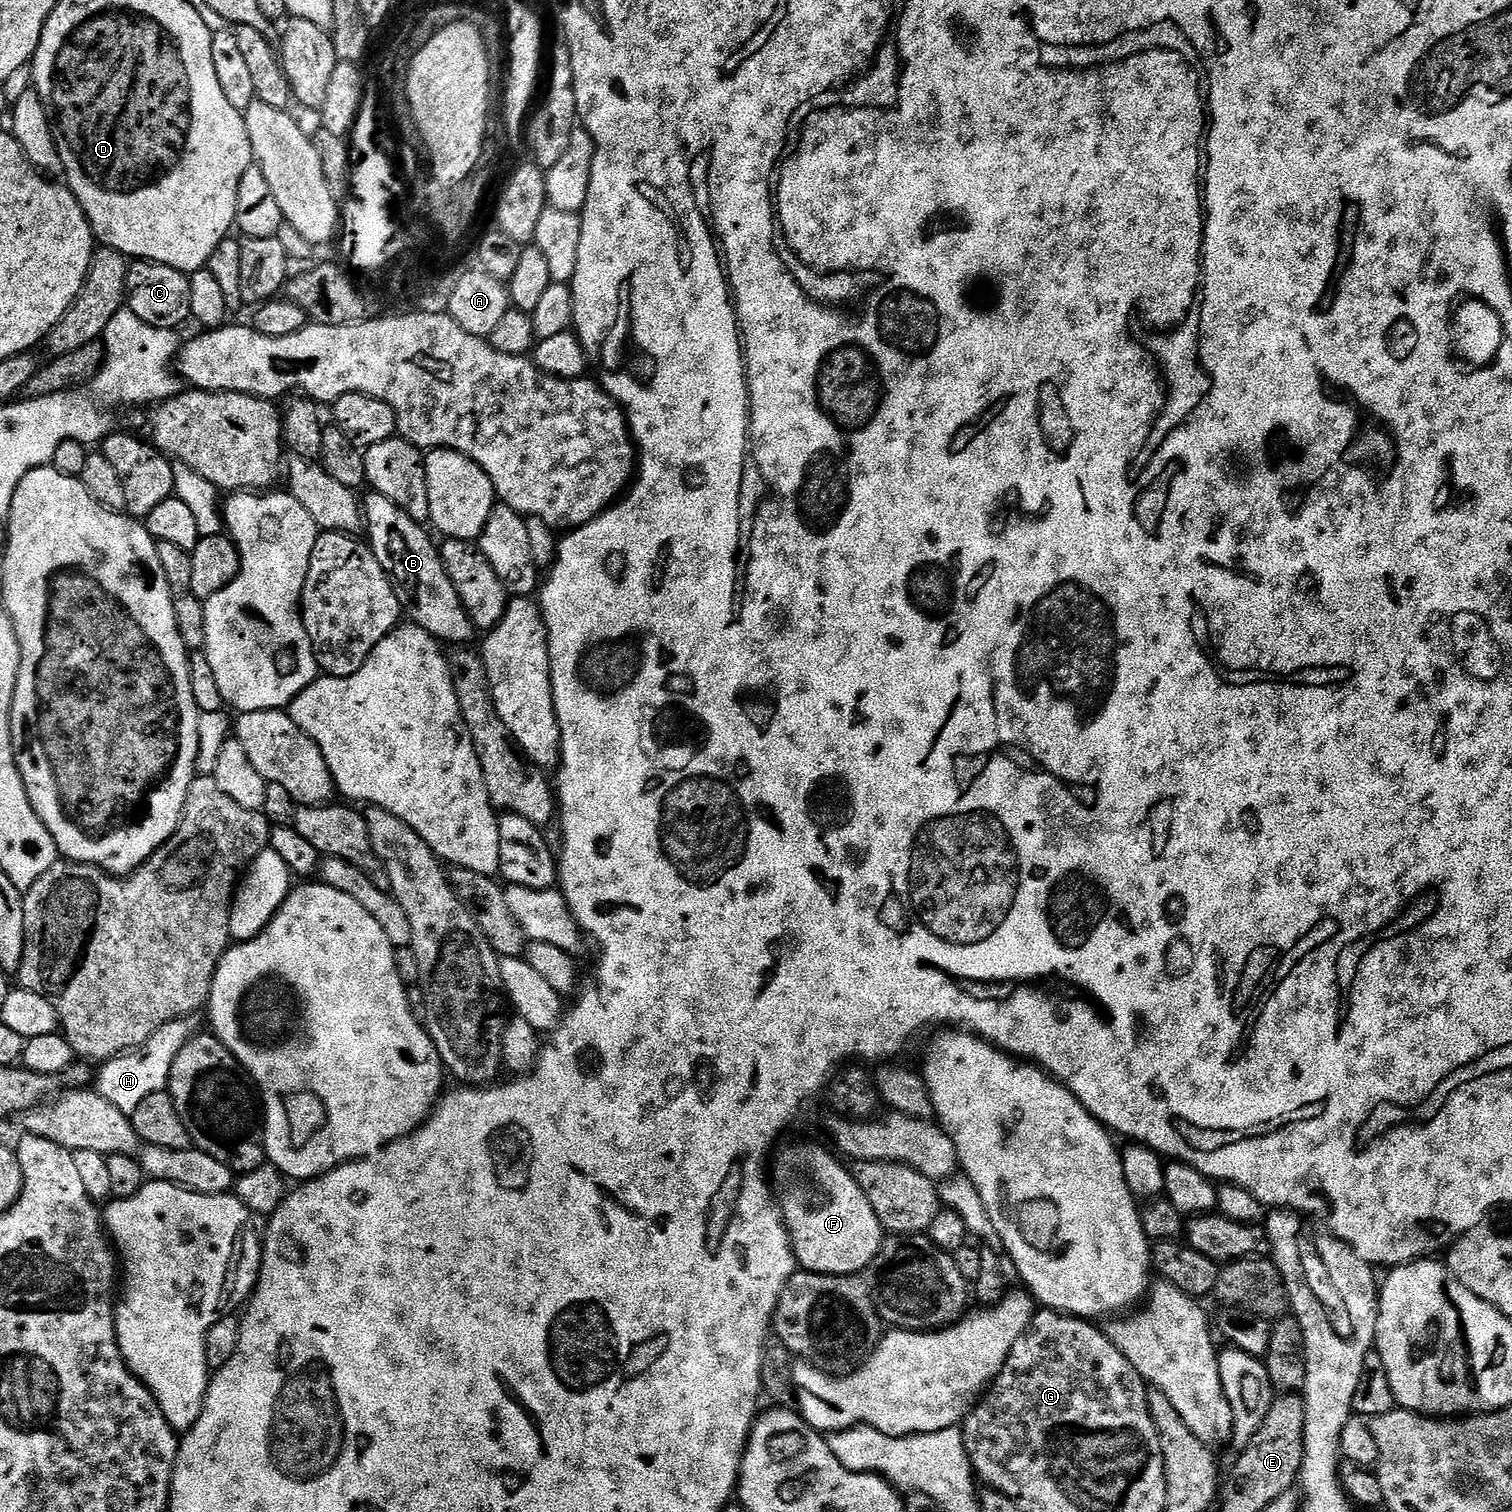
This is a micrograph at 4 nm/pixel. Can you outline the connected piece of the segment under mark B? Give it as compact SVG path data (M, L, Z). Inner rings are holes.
M374 491L367 495L362 500L364 528L368 532L366 543L378 558L382 570L386 570L407 619L409 616L415 627L429 632L437 642L456 644L452 646L471 645L468 643L474 635L472 619L458 598L458 590L454 590L454 582L450 582L446 574L437 541L432 541L420 529L423 527L412 520L406 510L394 506L390 498Z

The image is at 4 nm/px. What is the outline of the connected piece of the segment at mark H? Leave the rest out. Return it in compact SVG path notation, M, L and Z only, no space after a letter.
M192 1018L166 1022L162 1030L154 1030L154 1034L141 1048L134 1048L131 1052L124 1052L112 1060L103 1061L99 1065L100 1073L97 1076L95 1073L94 1076L95 1091L100 1092L102 1098L114 1102L118 1110L129 1114L138 1110L139 1104L145 1098L150 1098L150 1094L158 1094L167 1089L170 1066L174 1066L174 1058L178 1058L178 1050L182 1050L182 1046L186 1046L186 1042L191 1040L197 1031L196 1022Z

